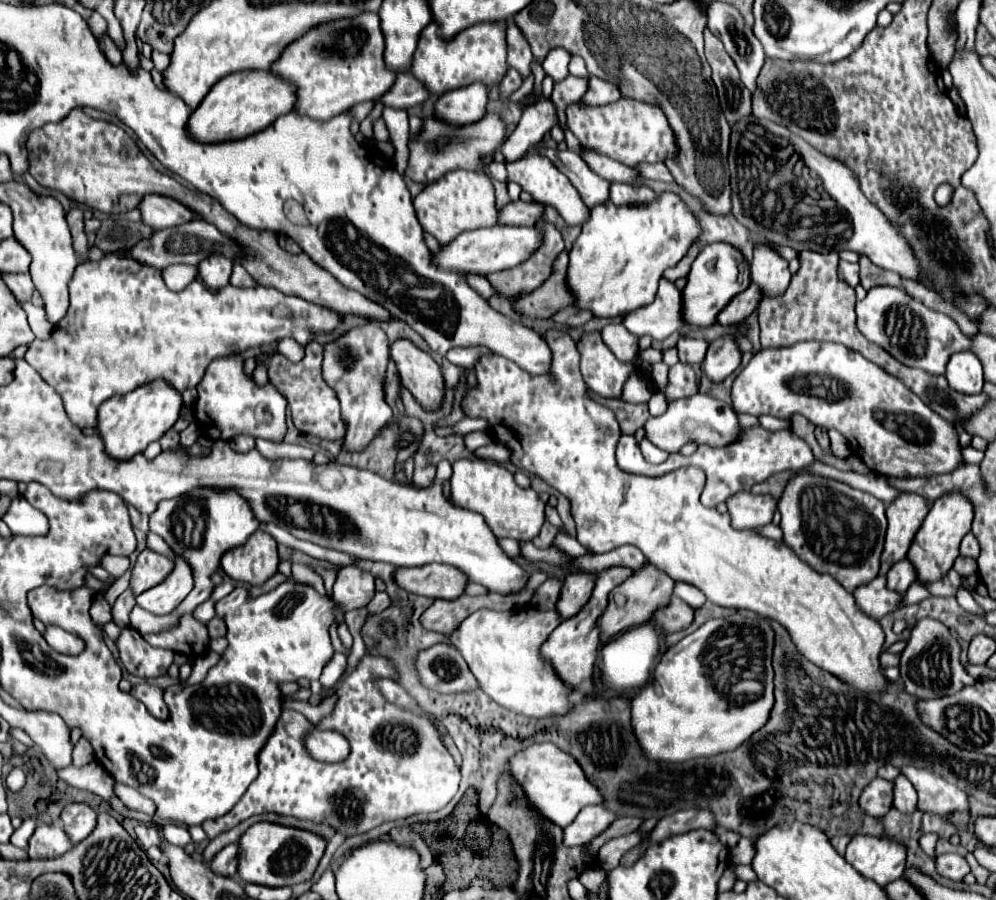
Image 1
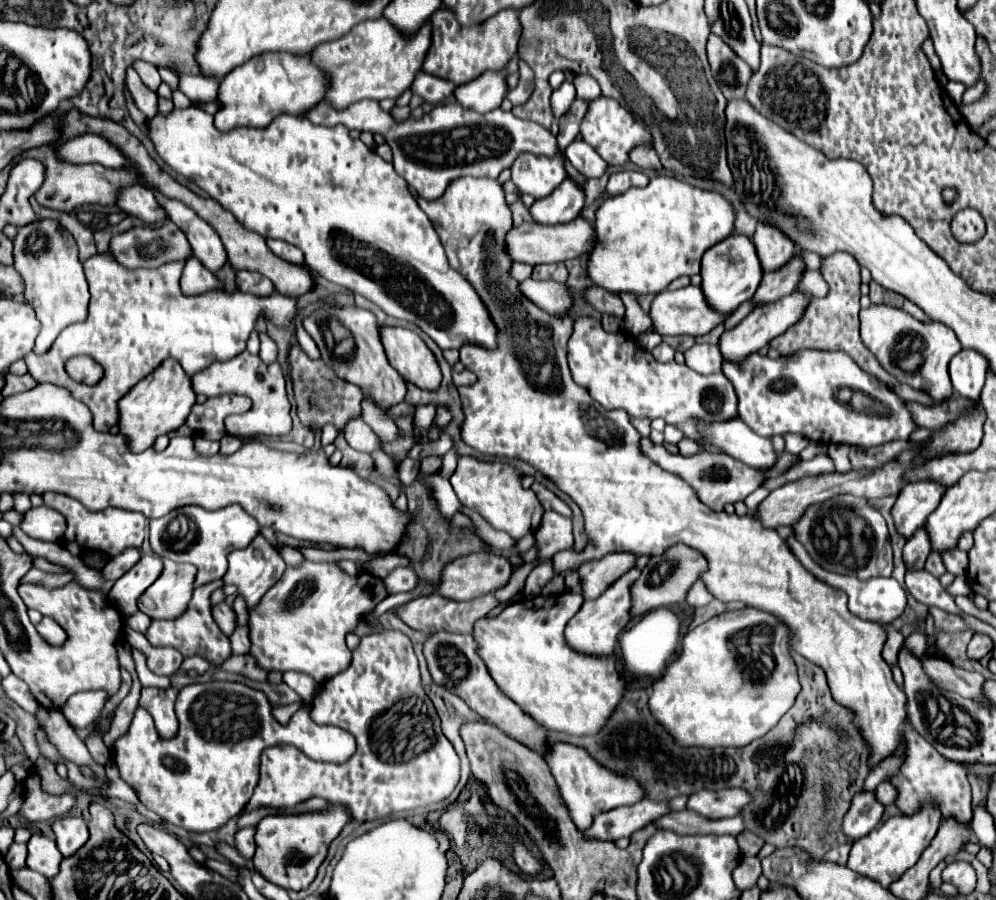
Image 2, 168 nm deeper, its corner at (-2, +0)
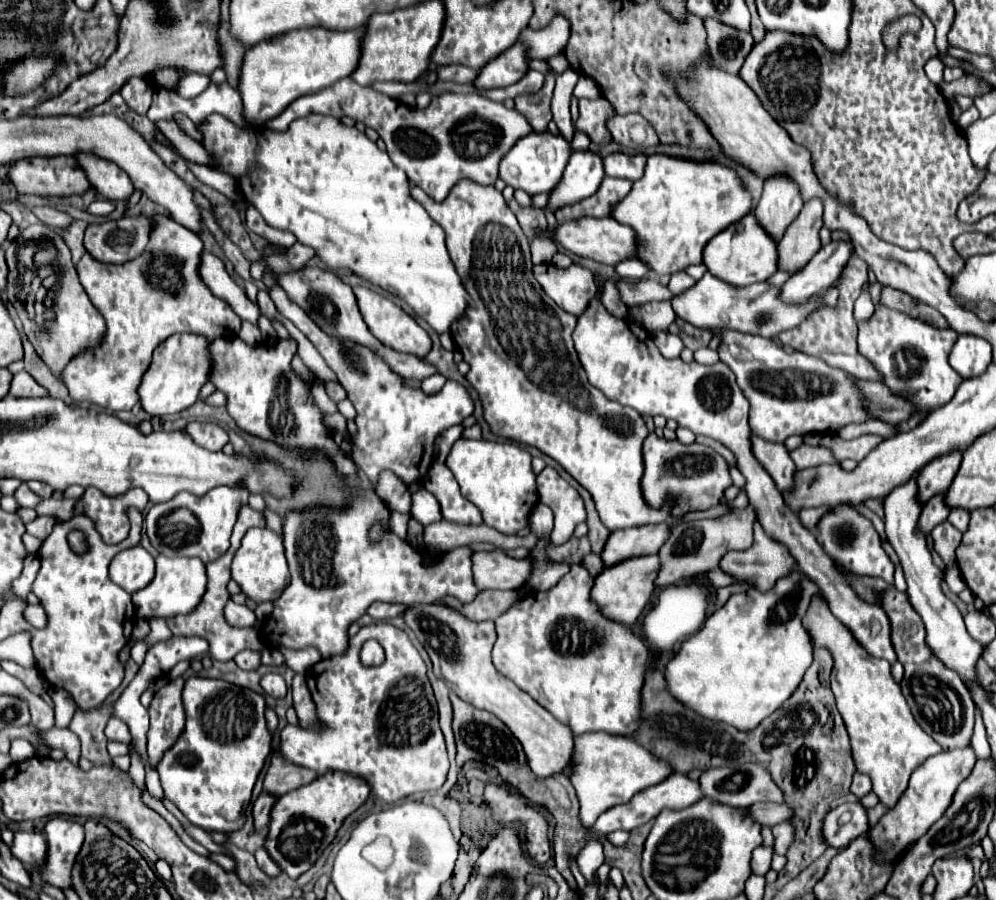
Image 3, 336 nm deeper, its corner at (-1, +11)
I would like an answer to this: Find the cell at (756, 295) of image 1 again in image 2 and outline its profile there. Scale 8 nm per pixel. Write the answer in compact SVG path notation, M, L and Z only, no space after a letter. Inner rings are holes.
M796 253L792 257L792 261L788 265L784 265L782 269L772 271L772 273L764 273L752 301L760 307L760 305L766 305L770 301L790 295L796 289L796 283L800 279L802 271L804 271L804 263L800 261L800 257Z

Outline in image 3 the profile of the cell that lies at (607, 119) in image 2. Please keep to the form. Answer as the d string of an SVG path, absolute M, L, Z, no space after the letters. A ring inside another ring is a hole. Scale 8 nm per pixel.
M581 98L579 100L579 118L575 122L575 130L579 132L587 132L589 138L603 146L611 140L611 134L605 126L605 120L609 116L613 116L613 108L611 104L605 100L605 98L597 98L597 100L587 100L587 98Z

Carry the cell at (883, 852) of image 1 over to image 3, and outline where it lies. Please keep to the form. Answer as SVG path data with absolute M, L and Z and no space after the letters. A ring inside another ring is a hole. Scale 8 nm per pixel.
M969 746L959 748L959 750L949 750L949 752L939 752L931 758L927 758L913 774L909 780L909 788L903 792L895 808L887 810L885 816L879 820L879 824L869 830L871 842L879 848L877 852L877 862L887 862L887 860L897 860L905 848L913 842L917 842L931 824L935 824L941 816L943 810L951 804L951 798L957 790L957 786L971 774L973 766L977 762L977 756Z

